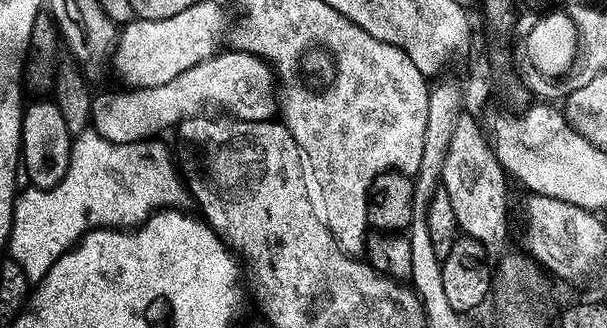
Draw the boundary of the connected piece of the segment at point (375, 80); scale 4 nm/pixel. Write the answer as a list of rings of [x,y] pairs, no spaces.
[[[357,25],[353,27],[352,33],[354,33],[354,39],[356,39],[356,45],[358,45],[358,65],[336,65],[336,81],[332,81],[332,89],[328,89],[328,93],[304,93],[304,89],[300,89],[300,81],[296,81],[296,73],[292,73],[292,69],[296,69],[296,65],[279,65],[277,69],[284,69],[284,73],[280,77],[288,77],[288,81],[278,81],[278,101],[282,106],[282,115],[284,111],[282,123],[294,135],[303,160],[306,162],[306,173],[310,178],[312,206],[318,215],[318,219],[331,231],[333,239],[339,243],[343,253],[360,255],[365,252],[366,238],[370,232],[368,224],[368,192],[372,186],[372,180],[380,176],[381,173],[389,171],[399,171],[404,175],[414,175],[420,169],[422,147],[426,143],[426,119],[428,118],[428,91],[430,85],[422,71],[418,71],[418,68],[414,67],[410,55],[406,55],[398,47],[394,47],[385,41],[379,41],[374,35],[370,35]]]

